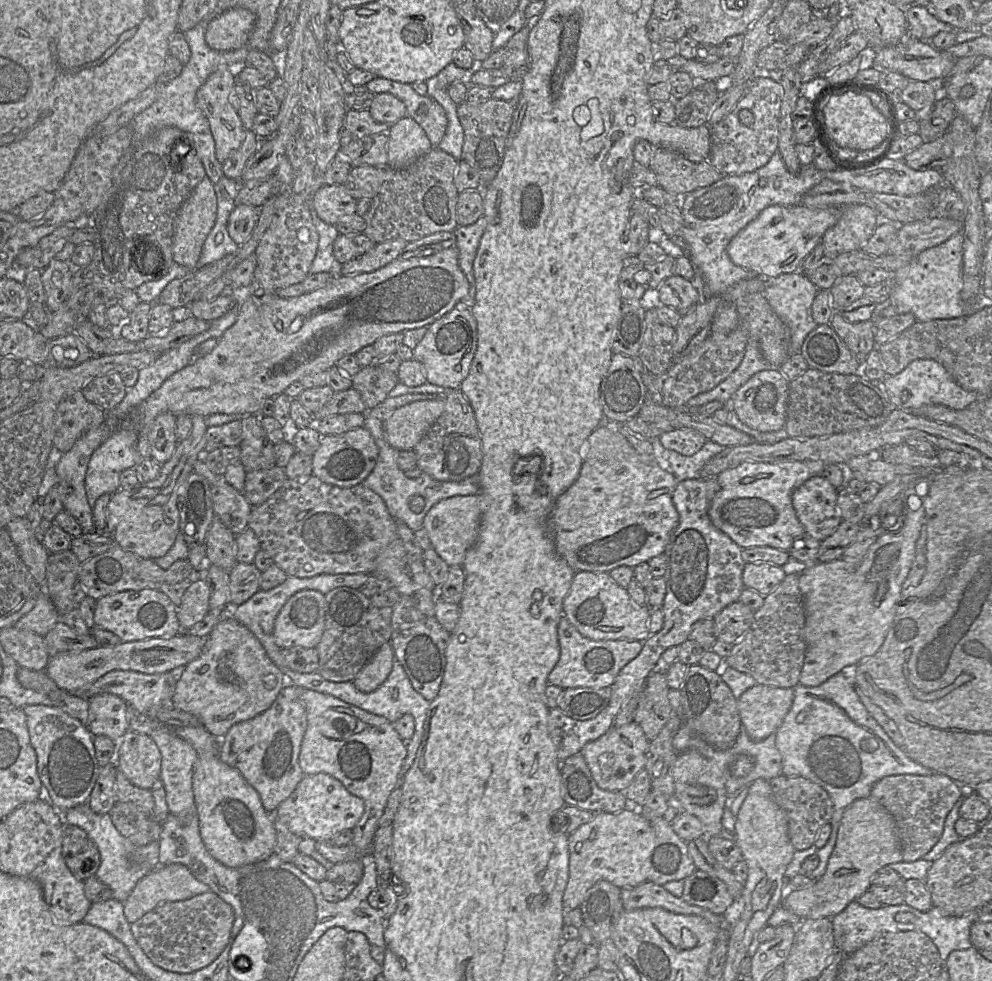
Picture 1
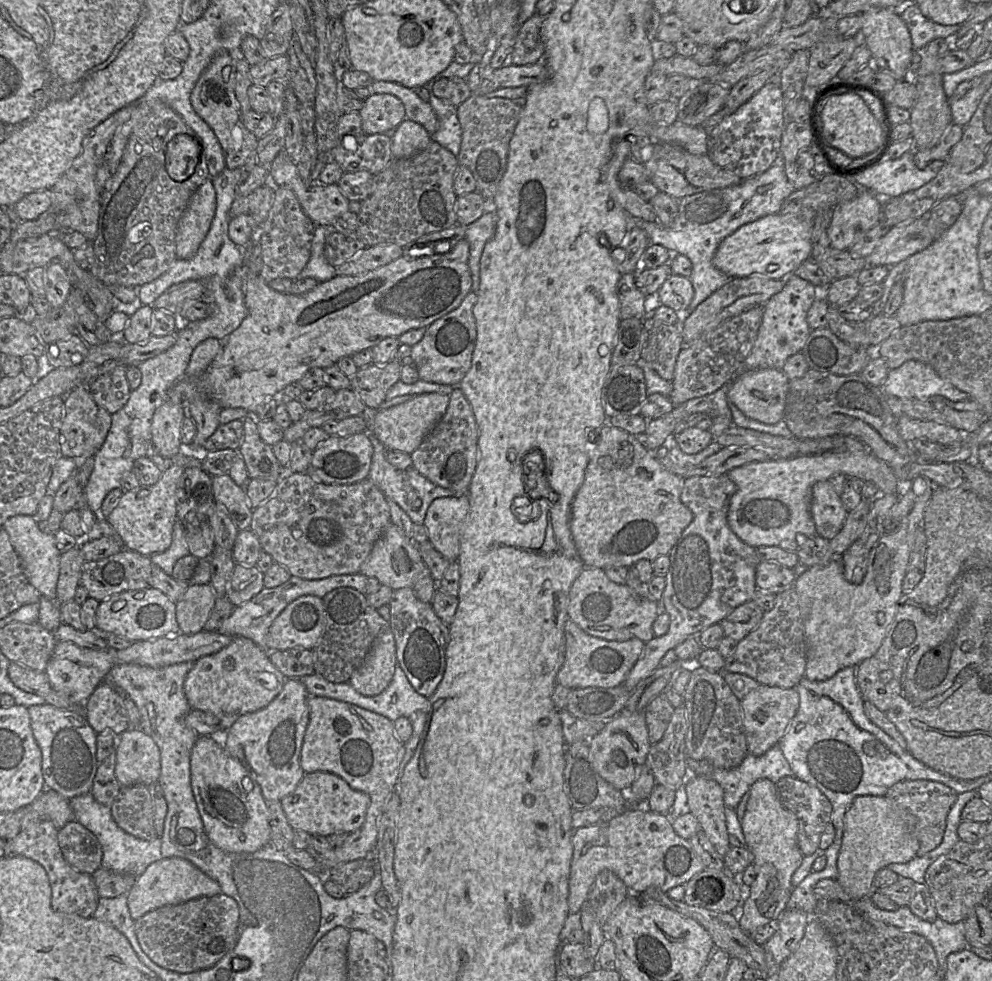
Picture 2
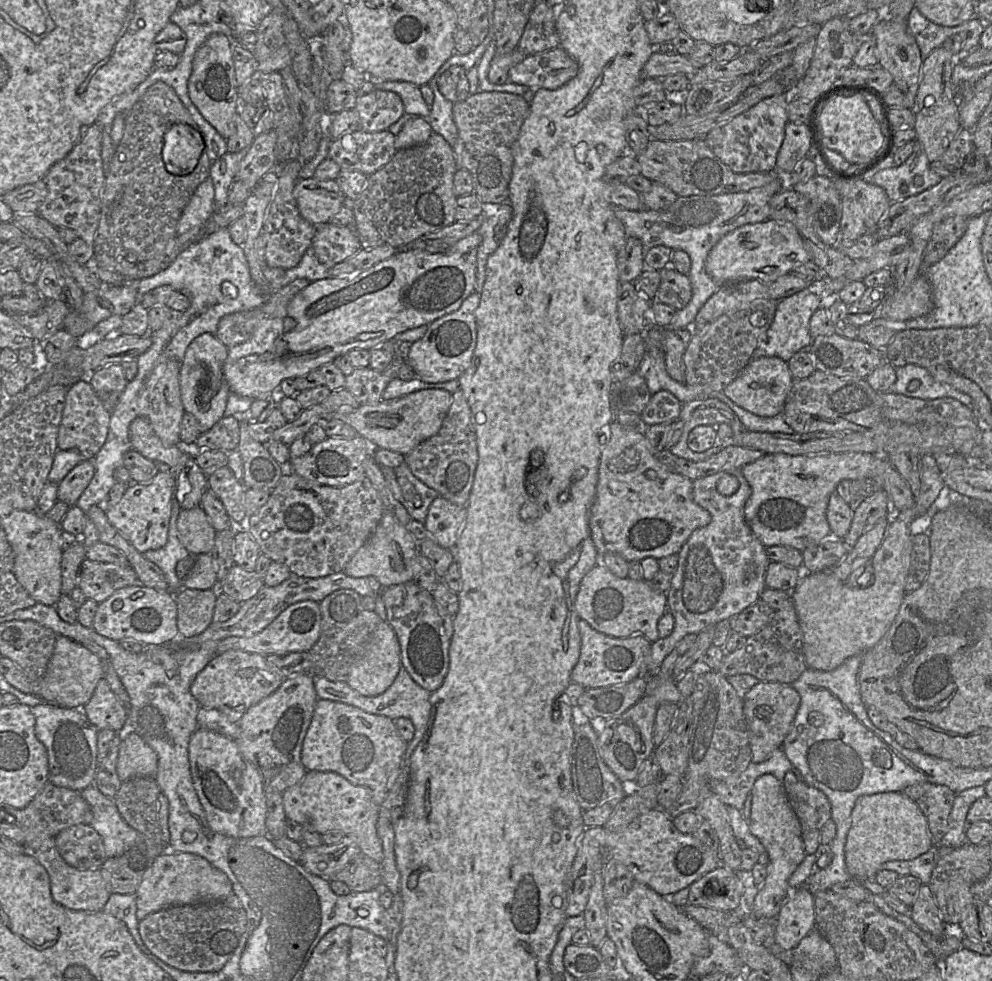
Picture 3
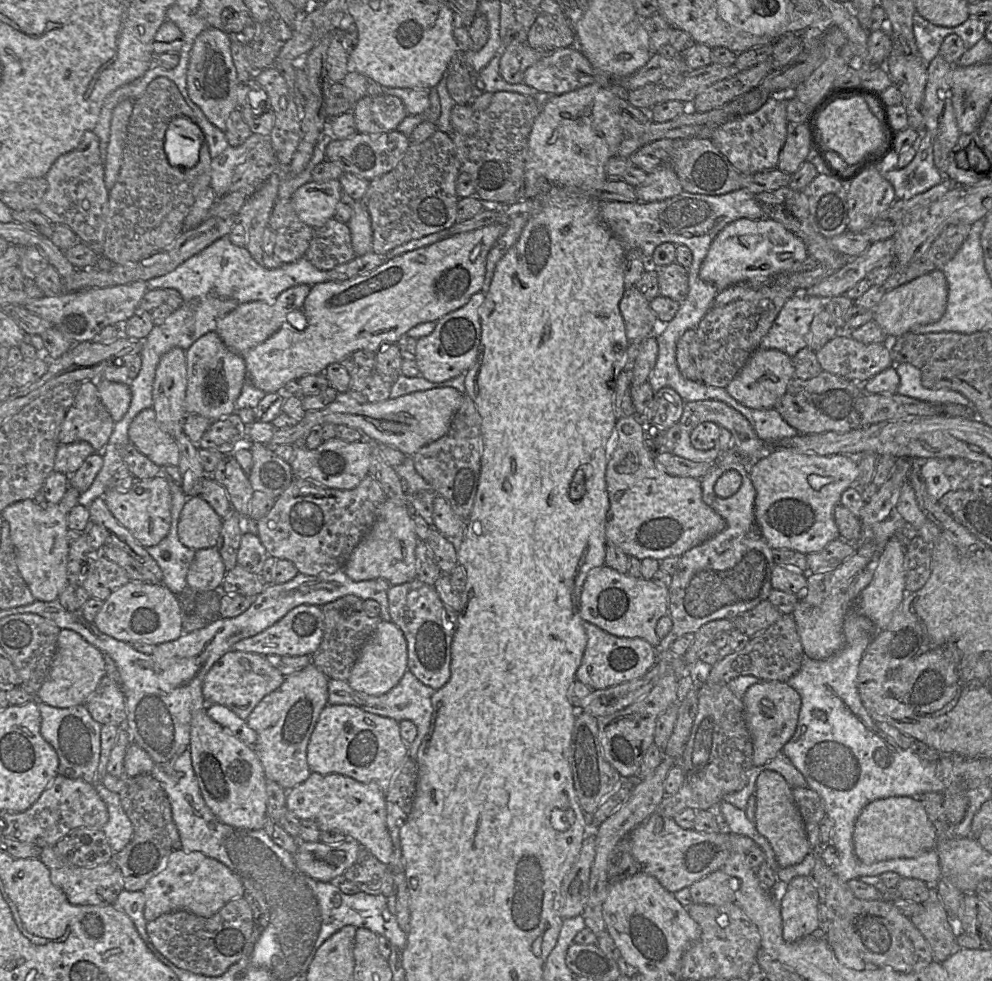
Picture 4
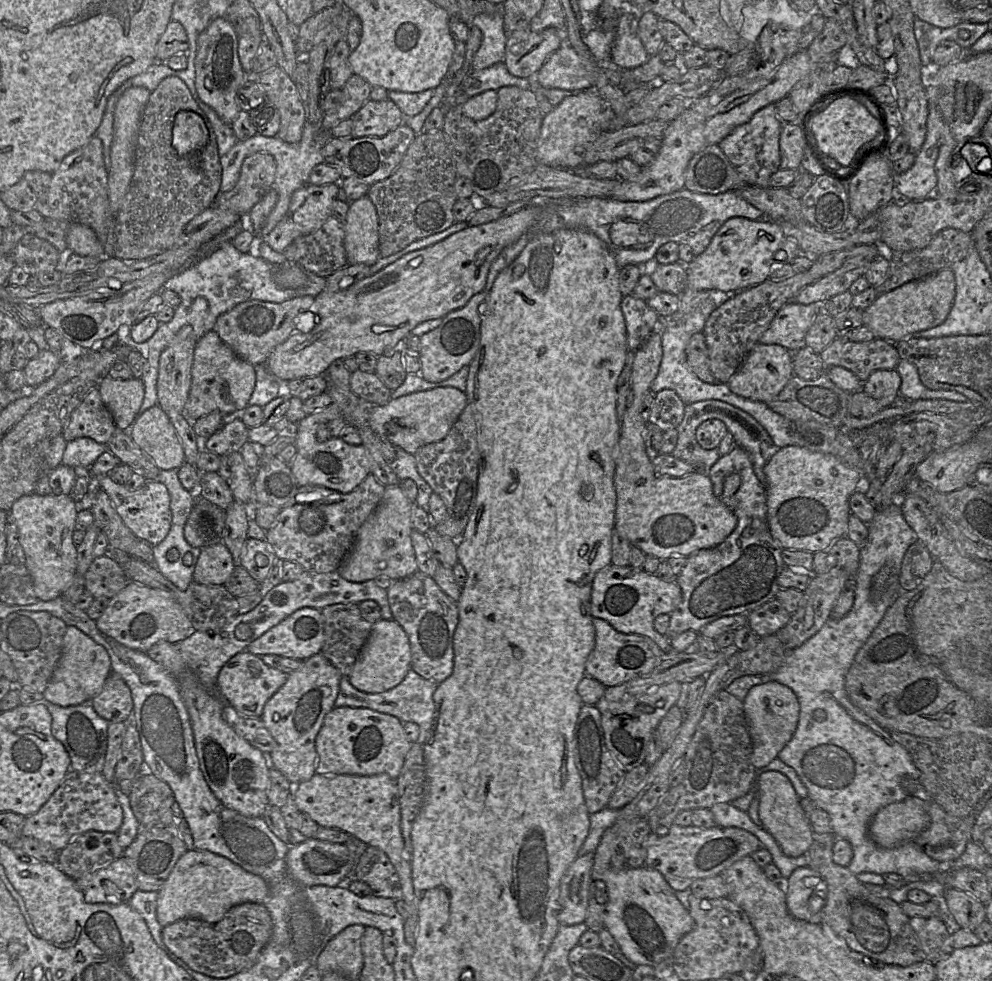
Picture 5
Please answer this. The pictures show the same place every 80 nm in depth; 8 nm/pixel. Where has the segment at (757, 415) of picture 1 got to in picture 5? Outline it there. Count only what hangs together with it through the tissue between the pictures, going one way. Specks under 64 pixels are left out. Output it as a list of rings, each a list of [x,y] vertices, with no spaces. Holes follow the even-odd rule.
[[[758,342],[748,353],[740,368],[729,379],[727,384],[730,390],[744,398],[769,403],[778,396],[794,375],[793,354],[781,345]]]

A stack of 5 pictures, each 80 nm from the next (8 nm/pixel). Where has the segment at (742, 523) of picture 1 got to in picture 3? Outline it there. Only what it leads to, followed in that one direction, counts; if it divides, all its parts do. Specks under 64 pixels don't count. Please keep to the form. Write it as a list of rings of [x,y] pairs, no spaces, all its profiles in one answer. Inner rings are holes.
[[[871,453],[765,454],[741,468],[751,487],[744,516],[754,535],[765,547],[784,546],[800,552],[832,536],[826,517],[830,495],[842,480],[872,479],[889,497],[894,512],[911,508],[914,496],[901,474],[882,455]]]

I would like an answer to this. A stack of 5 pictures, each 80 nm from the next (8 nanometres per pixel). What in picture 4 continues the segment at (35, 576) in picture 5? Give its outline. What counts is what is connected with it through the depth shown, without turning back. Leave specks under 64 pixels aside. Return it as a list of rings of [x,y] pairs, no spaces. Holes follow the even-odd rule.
[[[25,499],[7,506],[1,515],[10,527],[19,573],[33,597],[43,602],[57,600],[68,584],[67,560],[70,544],[66,538],[69,530],[67,514],[60,510],[58,504],[40,506],[34,499]]]

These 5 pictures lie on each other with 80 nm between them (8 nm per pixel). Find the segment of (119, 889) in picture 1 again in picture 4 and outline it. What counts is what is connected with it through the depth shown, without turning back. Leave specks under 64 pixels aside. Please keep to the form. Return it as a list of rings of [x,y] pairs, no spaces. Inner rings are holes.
[[[101,783],[94,785],[97,793],[105,802],[109,819],[101,828],[113,853],[119,852],[132,839],[133,826],[123,810],[119,794],[105,788]]]

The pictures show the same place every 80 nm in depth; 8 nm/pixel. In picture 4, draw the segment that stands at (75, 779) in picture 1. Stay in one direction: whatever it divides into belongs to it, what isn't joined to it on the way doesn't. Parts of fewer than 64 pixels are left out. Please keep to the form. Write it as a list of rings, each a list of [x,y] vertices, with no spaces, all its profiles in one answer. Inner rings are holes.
[[[38,702],[38,709],[41,715],[40,733],[58,755],[58,775],[97,784],[95,776],[100,759],[102,725],[91,717],[85,704],[57,708]]]

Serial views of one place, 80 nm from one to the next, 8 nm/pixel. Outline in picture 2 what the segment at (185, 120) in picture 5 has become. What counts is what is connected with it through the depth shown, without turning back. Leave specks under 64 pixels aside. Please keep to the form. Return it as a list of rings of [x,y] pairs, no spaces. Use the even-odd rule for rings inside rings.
[[[178,134],[167,144],[165,166],[176,181],[188,179],[195,171],[202,154],[199,140],[188,134]]]

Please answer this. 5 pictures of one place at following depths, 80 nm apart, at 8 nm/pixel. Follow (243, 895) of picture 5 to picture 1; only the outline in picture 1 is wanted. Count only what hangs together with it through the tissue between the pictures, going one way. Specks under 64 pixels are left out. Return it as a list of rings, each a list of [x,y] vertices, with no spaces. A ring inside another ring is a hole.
[[[160,865],[137,882],[130,895],[123,902],[124,916],[131,924],[163,903],[189,899],[195,895],[209,891],[209,887],[195,879],[184,865]]]

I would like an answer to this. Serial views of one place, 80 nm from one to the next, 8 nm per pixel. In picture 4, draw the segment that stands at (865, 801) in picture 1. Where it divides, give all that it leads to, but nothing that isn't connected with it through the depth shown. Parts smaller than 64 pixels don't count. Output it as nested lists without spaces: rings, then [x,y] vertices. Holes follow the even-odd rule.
[[[892,796],[876,799],[859,813],[853,831],[853,848],[857,858],[870,865],[883,860],[914,858],[934,849],[937,831],[918,797]]]

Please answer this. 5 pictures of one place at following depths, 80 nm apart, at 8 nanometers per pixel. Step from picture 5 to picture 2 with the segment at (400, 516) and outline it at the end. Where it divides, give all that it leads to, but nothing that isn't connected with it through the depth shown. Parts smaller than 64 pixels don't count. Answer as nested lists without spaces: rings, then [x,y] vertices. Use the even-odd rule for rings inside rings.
[[[390,523],[382,535],[375,541],[359,573],[367,578],[376,578],[381,585],[388,586],[395,591],[402,588],[411,588],[425,566],[419,553],[418,544],[405,536],[397,526]]]

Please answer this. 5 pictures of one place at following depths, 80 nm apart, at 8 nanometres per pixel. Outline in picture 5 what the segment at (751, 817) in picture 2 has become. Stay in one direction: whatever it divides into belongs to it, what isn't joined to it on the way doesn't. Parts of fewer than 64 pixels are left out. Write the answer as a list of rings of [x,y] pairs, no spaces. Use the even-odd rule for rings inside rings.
[[[765,771],[757,778],[757,796],[759,796],[759,818],[761,828],[770,833],[780,846],[784,855],[799,857],[807,852],[812,844],[812,827],[809,818],[800,805],[800,797],[795,792],[790,780],[779,771]]]

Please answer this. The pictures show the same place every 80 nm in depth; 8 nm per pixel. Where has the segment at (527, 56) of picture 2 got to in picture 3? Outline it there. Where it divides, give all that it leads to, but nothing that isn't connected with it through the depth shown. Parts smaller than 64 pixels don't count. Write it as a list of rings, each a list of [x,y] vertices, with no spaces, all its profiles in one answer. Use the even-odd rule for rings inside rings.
[[[542,1],[536,4],[525,26],[517,48],[526,56],[540,54],[560,46],[556,30],[558,11]]]

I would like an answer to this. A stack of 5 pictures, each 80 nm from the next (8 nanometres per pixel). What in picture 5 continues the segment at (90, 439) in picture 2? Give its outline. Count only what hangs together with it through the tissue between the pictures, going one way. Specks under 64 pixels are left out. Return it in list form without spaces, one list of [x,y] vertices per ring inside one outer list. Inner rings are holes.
[[[93,387],[72,411],[62,436],[67,442],[88,437],[106,445],[115,429],[113,416],[103,403],[98,387]]]

